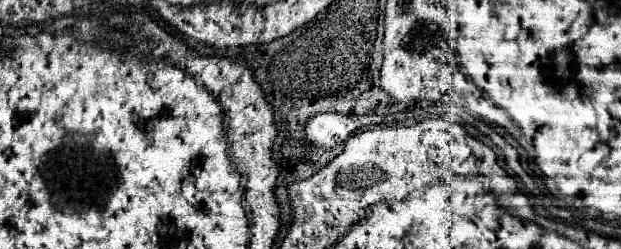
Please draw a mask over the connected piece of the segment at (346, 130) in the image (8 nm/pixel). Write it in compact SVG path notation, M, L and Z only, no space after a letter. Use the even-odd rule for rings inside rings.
M321 113L307 121L305 131L307 131L307 139L313 145L331 149L331 147L347 141L361 127L381 125L385 121L387 121L387 117L377 117L377 115L359 117L359 115L341 115L341 113Z

